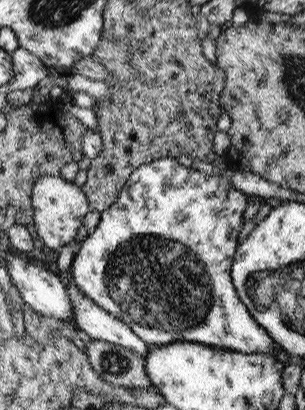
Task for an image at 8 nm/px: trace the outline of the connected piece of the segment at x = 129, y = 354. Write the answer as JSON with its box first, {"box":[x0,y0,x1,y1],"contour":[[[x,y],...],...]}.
{"box":[86,339,152,389],"contour":[[[96,339],[90,341],[86,349],[104,382],[127,389],[152,389],[145,359],[139,354],[122,345]]]}

